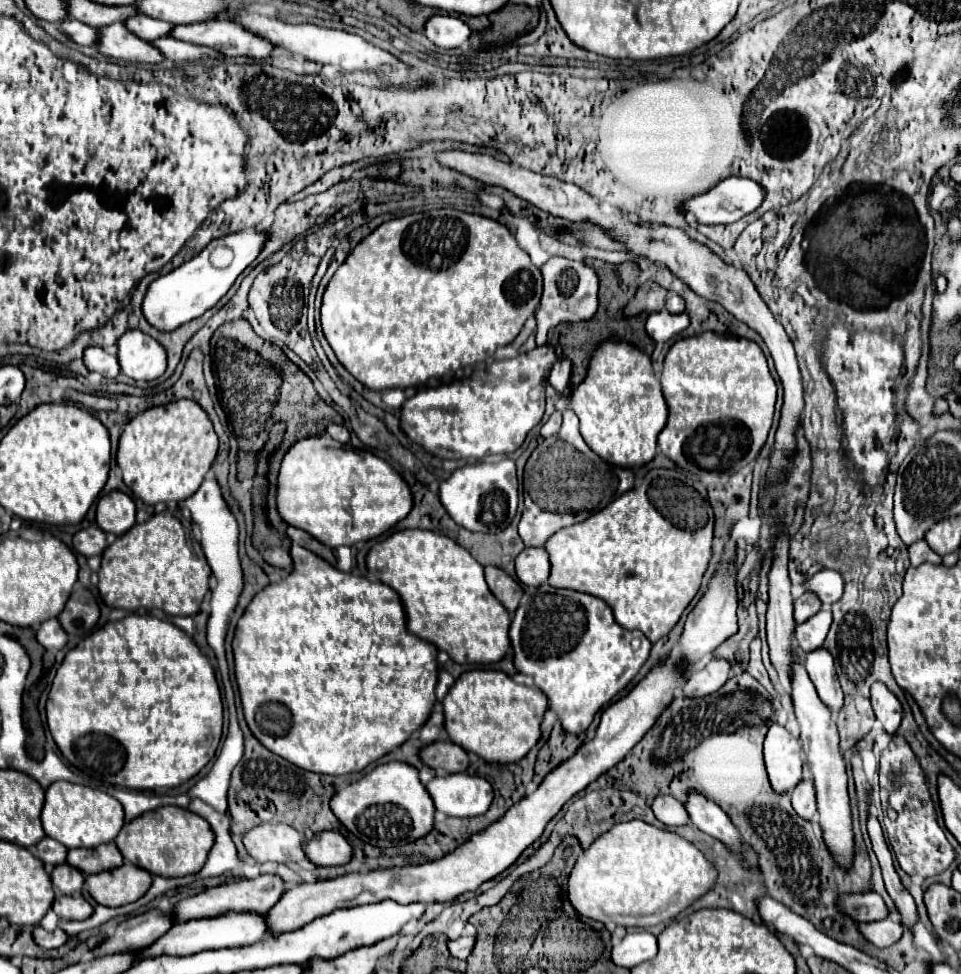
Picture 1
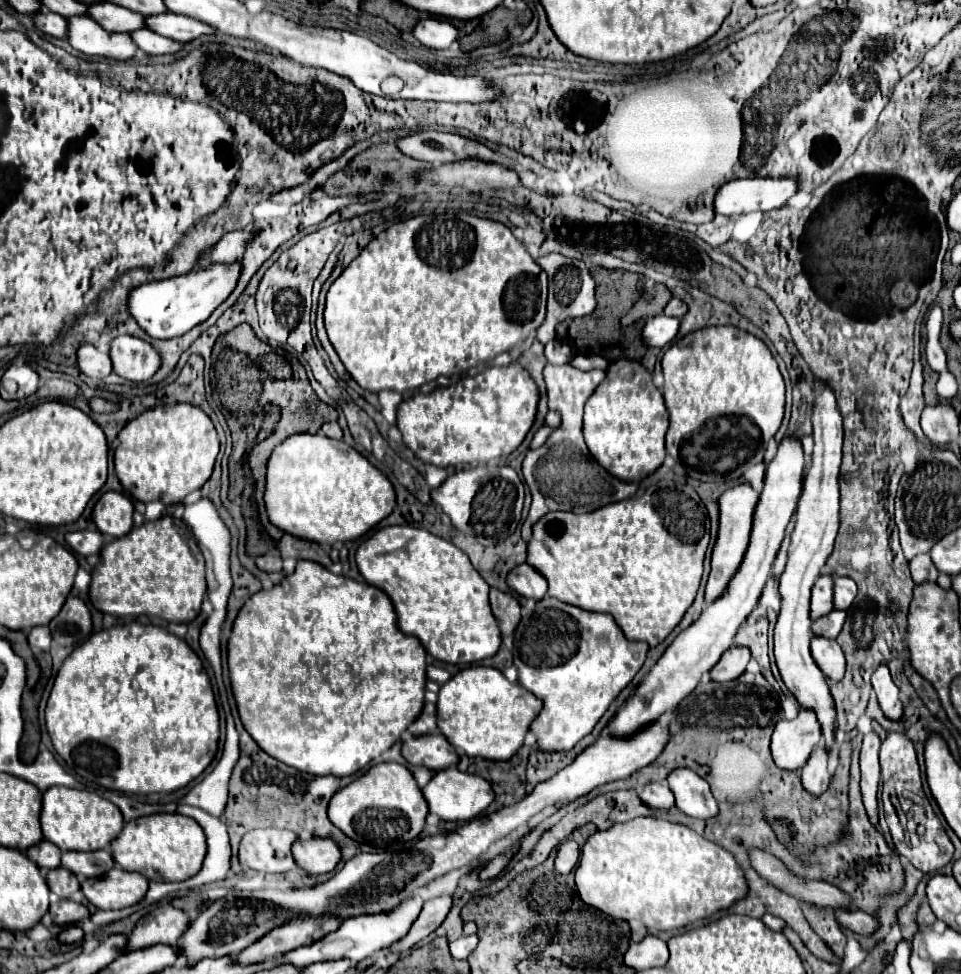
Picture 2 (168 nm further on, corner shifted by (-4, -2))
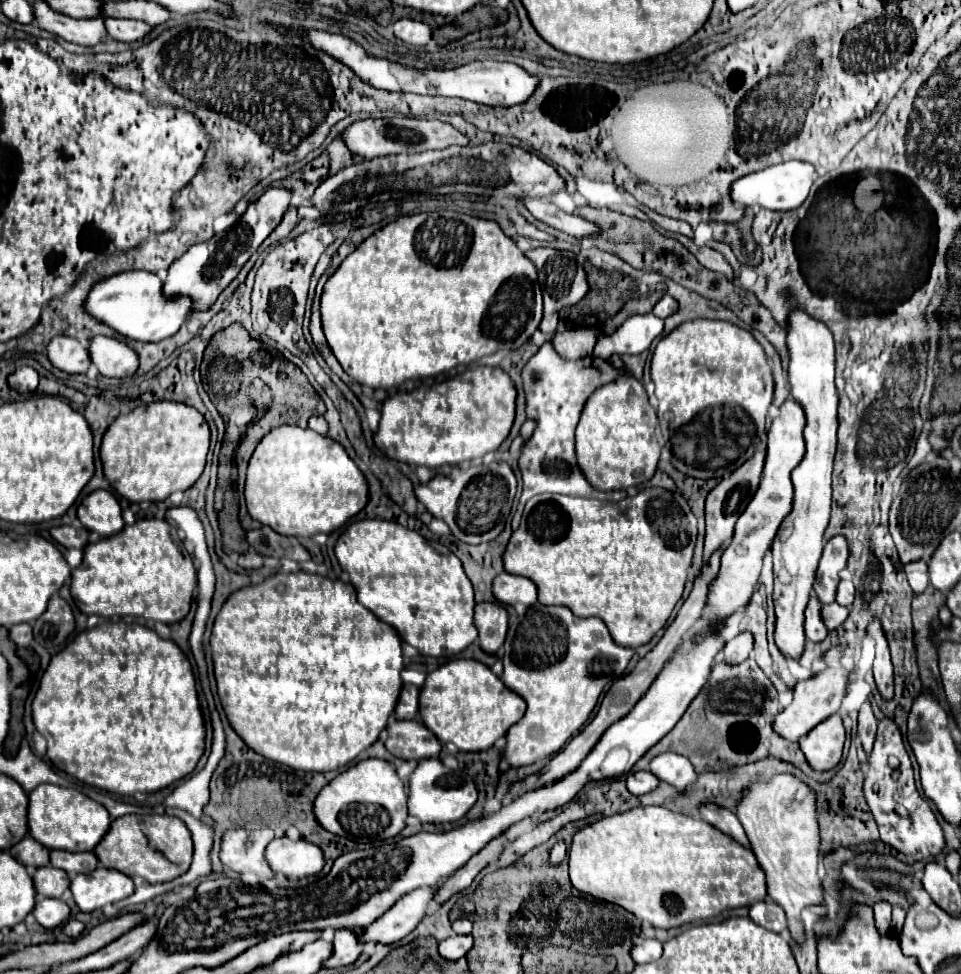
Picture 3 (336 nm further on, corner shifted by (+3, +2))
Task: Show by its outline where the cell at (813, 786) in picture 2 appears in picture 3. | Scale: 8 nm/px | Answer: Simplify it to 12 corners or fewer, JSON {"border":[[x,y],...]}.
{"border":[[832,714],[808,732],[800,748],[814,770],[840,762],[846,730]]}

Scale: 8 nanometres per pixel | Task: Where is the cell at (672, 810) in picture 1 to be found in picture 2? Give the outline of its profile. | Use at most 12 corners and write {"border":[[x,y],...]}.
{"border":[[665,782],[643,788],[639,798],[659,810],[671,810],[675,798]]}

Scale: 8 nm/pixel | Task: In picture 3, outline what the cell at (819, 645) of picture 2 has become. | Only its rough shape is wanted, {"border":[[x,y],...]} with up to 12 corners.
{"border":[[810,596],[804,630],[812,642],[828,634],[820,616],[820,600]]}

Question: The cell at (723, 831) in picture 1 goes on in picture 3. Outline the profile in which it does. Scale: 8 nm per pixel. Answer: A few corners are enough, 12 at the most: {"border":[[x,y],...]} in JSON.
{"border":[[676,752],[652,758],[650,772],[684,790],[696,780],[690,760]]}

